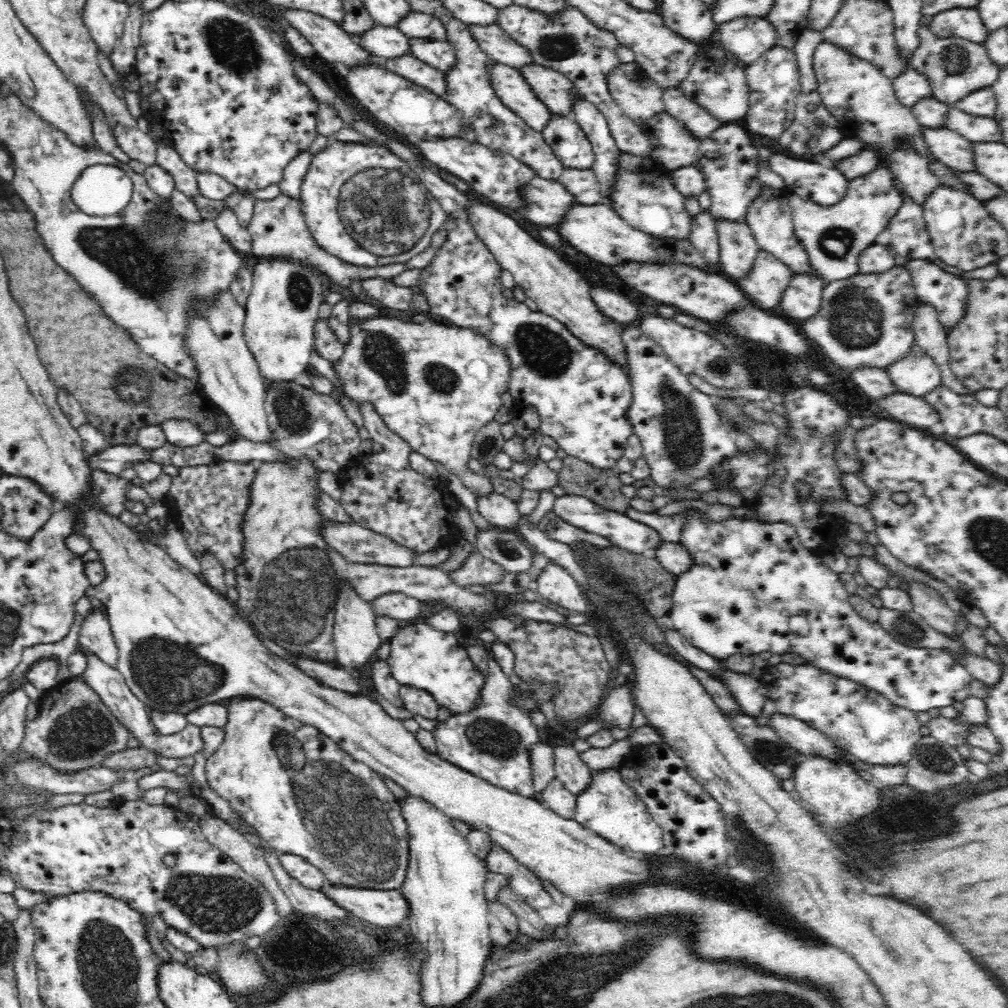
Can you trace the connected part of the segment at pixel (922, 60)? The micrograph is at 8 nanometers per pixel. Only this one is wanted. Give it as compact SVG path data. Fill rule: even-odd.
M922 27L919 28L919 39L919 47L912 56L910 67L928 73L933 97L938 100L955 103L969 92L991 87L1000 76L1002 66L992 61L984 44L958 37L944 38Z

